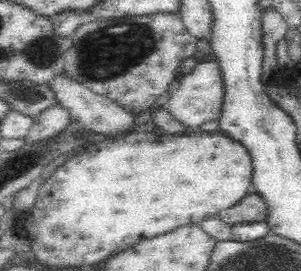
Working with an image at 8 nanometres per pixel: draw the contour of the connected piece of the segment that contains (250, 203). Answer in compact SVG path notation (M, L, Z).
M251 192L238 205L221 210L217 215L219 216L219 220L233 227L237 224L265 222L268 211L263 199L258 194Z

